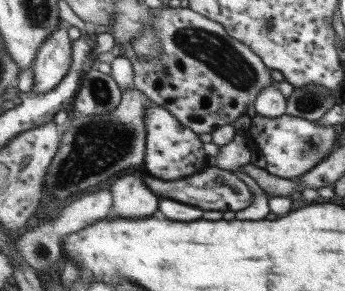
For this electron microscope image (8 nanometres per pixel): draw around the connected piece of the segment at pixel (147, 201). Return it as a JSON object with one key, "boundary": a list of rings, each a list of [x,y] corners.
{"boundary":[[[124,174],[109,188],[113,191],[113,210],[106,219],[147,219],[160,213],[158,194],[140,174]]]}

